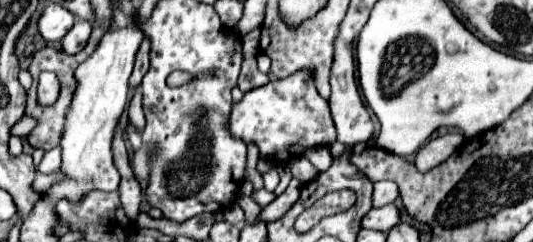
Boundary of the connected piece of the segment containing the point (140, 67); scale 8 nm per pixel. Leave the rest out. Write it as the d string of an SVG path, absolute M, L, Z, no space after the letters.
M143 39L143 43L141 43L141 47L139 47L139 51L137 51L135 69L133 69L131 79L129 79L129 87L131 87L131 89L135 89L135 87L141 85L141 79L143 79L143 75L147 73L147 69L149 69L149 41Z

